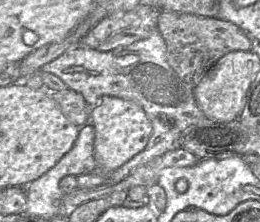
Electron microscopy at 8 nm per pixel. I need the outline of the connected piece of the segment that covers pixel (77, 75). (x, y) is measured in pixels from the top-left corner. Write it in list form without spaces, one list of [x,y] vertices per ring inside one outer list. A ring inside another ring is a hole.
[[[159,31],[144,40],[121,46],[110,51],[98,51],[85,46],[75,46],[40,69],[58,76],[69,89],[83,95],[90,107],[98,104],[103,96],[114,96],[138,103],[151,119],[152,133],[155,130],[154,116],[171,113],[175,122],[174,137],[189,125],[205,117],[199,108],[194,87],[184,82],[168,62],[167,46]]]

